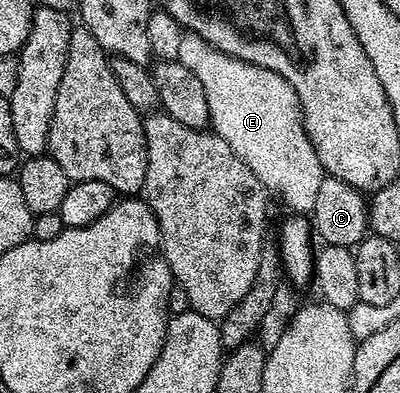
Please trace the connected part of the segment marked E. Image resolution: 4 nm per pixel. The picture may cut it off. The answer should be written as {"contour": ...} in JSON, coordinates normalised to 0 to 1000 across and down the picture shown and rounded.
{"contour":[[[460,76],[453,94],[445,155],[478,176],[513,221],[535,341],[550,344],[598,407],[623,420],[643,461],[673,471],[685,504],[690,496],[720,539],[775,542],[813,438],[768,346],[733,216],[683,176],[568,140],[473,76]]]}

